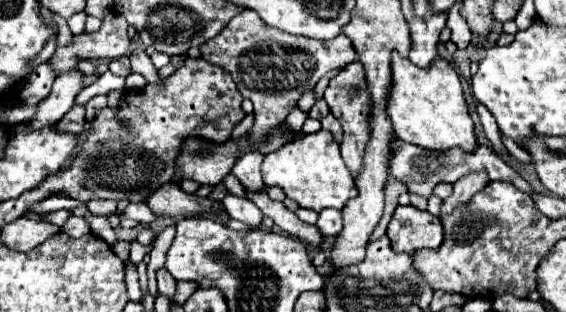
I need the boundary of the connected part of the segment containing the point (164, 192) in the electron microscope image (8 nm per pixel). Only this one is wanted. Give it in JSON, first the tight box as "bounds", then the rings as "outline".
{"bounds":[146,182,218,216],"outline":[[[166,182],[150,198],[146,206],[154,216],[194,216],[198,212],[216,212],[218,208],[208,198],[198,198],[196,194],[186,194],[178,184]]]}

